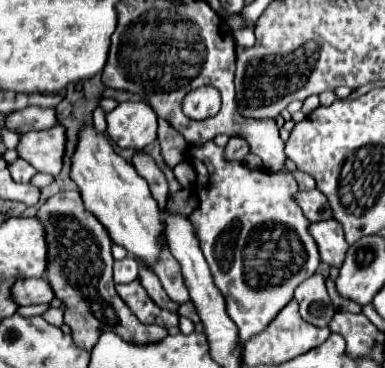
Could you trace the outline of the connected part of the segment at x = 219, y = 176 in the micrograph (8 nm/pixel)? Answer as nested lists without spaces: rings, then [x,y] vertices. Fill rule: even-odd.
[[[214,141],[190,147],[190,163],[198,175],[198,207],[188,219],[194,225],[194,233],[212,271],[214,283],[226,299],[226,311],[230,319],[238,325],[240,343],[244,343],[252,335],[262,331],[278,315],[278,311],[292,301],[294,289],[318,269],[318,245],[308,231],[310,221],[304,217],[302,209],[294,199],[294,195],[298,193],[298,183],[290,173],[250,169],[240,161],[226,161],[224,149],[218,147]]]

